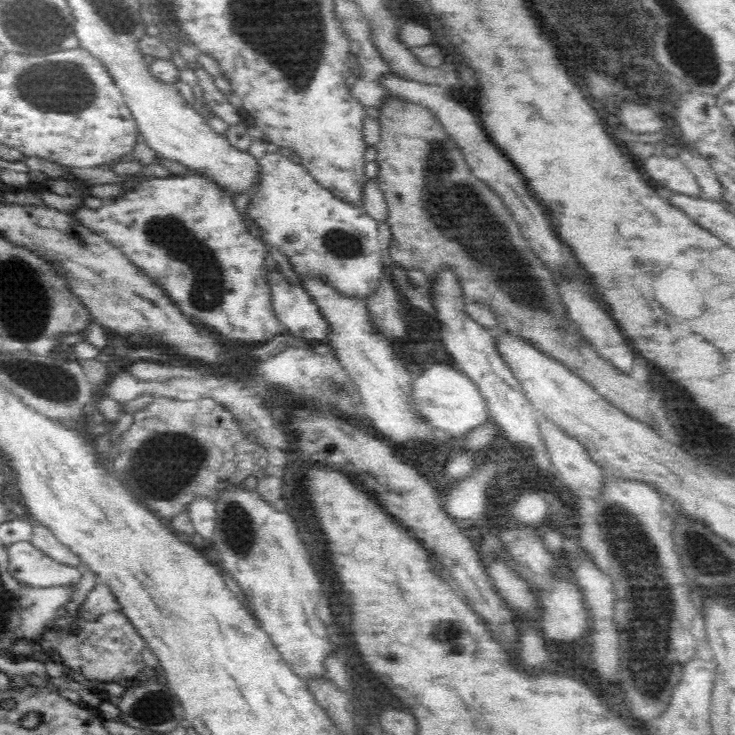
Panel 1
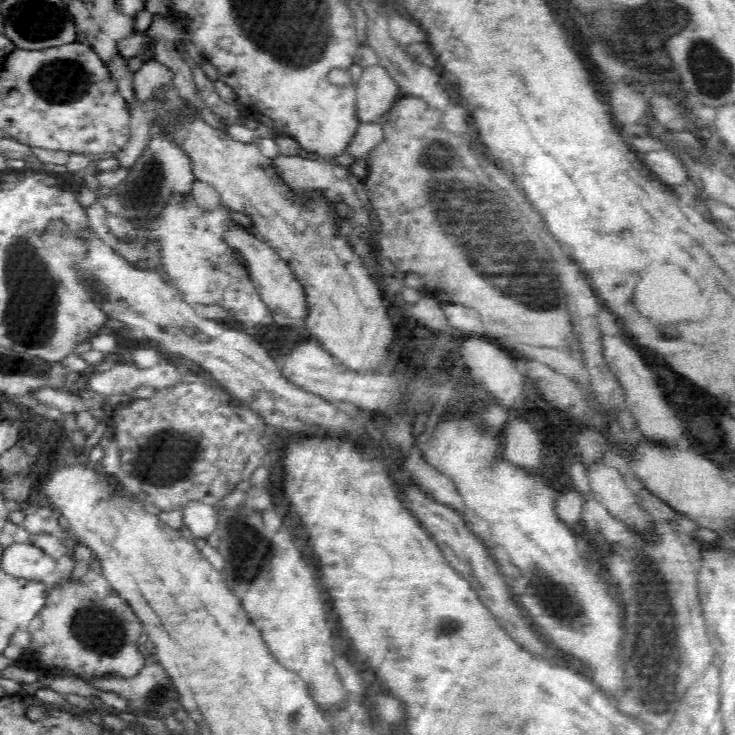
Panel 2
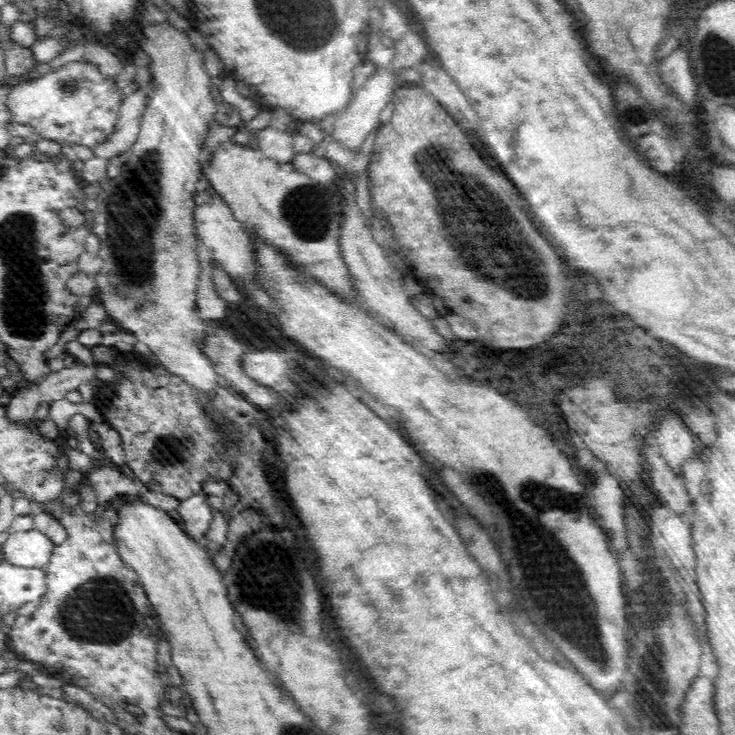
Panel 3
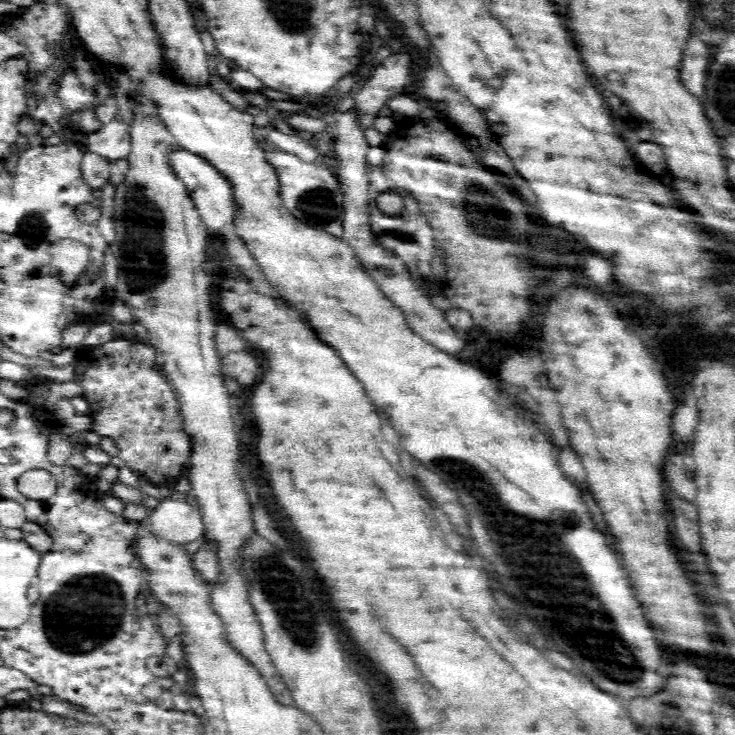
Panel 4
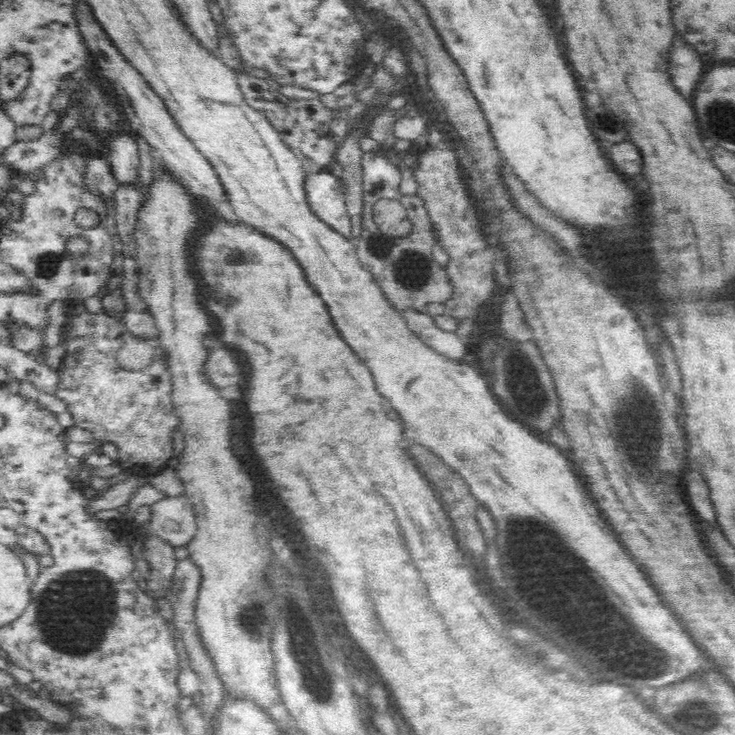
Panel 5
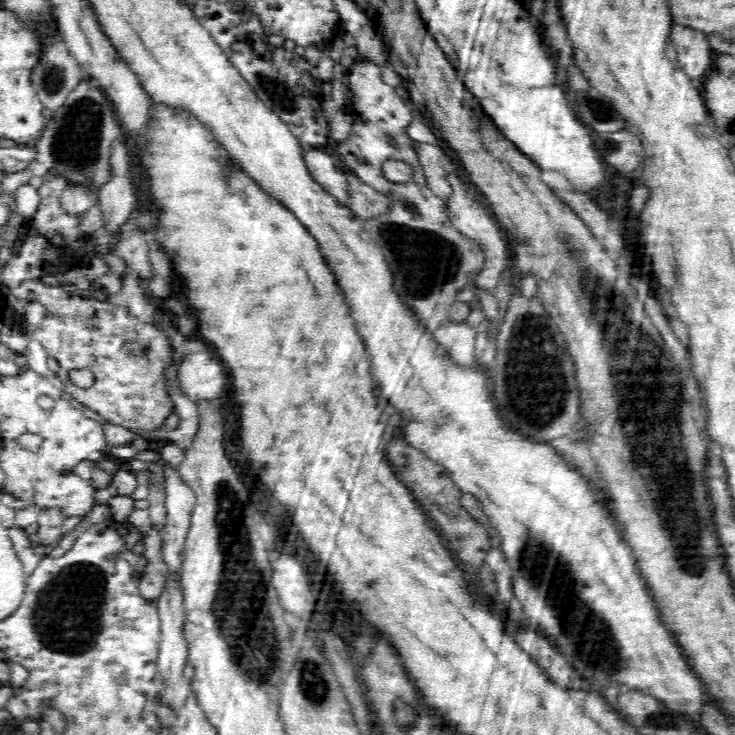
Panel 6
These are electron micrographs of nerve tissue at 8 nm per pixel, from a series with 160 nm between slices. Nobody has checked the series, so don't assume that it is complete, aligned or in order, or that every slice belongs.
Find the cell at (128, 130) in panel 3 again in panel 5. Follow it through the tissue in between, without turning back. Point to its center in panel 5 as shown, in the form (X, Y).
(124, 155)

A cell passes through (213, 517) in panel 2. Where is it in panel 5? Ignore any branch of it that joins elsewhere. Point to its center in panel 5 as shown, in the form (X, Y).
(173, 517)

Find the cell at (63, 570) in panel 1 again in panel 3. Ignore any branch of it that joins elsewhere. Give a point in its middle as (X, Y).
(23, 549)

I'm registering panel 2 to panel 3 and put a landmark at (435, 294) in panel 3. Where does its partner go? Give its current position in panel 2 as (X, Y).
(439, 285)

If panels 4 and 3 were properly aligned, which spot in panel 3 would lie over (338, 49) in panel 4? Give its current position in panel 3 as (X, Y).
(345, 44)

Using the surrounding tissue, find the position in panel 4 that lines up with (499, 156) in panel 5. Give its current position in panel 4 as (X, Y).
(506, 149)

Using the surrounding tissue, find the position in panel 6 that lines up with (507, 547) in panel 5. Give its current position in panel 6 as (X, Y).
(497, 546)

